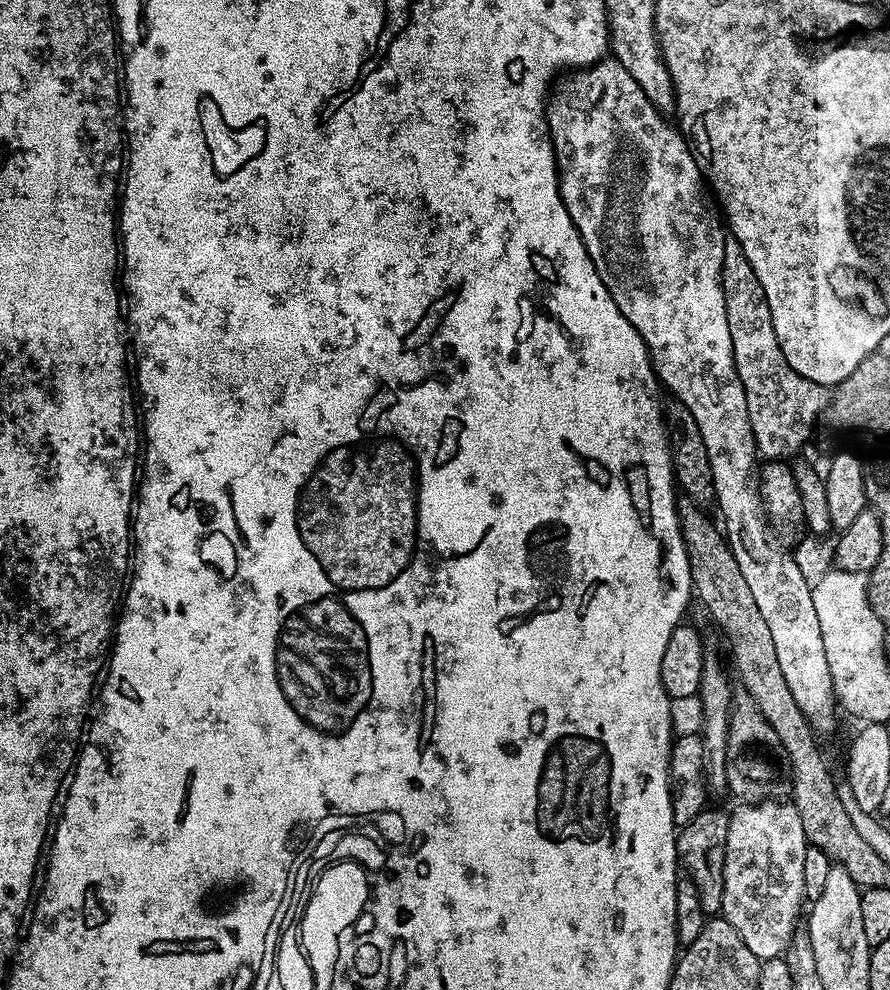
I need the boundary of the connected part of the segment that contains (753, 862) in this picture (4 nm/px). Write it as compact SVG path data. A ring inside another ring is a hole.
M761 800L759 802L744 802L736 807L740 808L731 809L728 818L730 830L726 834L724 885L722 886L722 916L723 919L730 922L730 926L734 926L734 930L738 930L738 934L742 934L742 942L746 942L746 946L750 946L750 950L754 950L754 954L761 962L773 960L775 956L784 956L787 953L788 945L792 943L798 932L798 929L796 929L796 919L800 916L800 907L805 907L806 904L804 899L804 883L802 882L802 862L806 858L806 850L810 845L808 839L804 837L802 818L798 814L795 804L781 802L779 800Z

